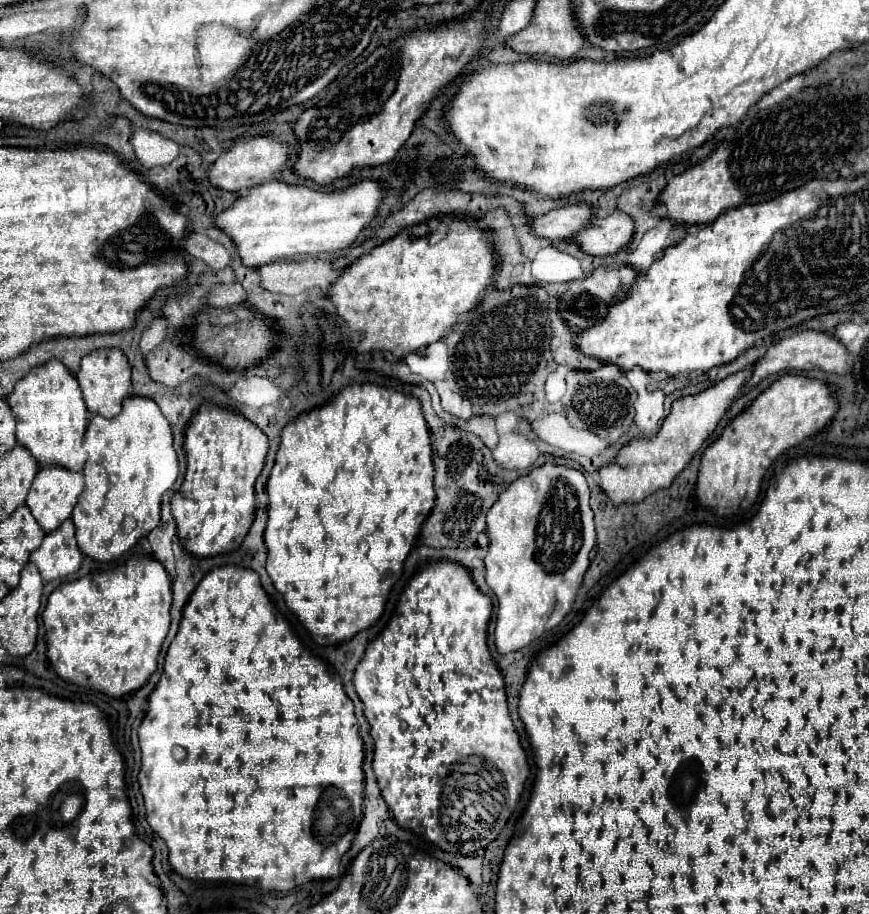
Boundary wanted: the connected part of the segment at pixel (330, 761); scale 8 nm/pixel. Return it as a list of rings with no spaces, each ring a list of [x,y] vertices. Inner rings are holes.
[[[218,566],[200,580],[188,604],[184,606],[180,630],[168,648],[160,682],[148,698],[148,710],[138,728],[138,738],[142,748],[142,768],[138,782],[144,796],[146,818],[152,830],[166,840],[170,852],[168,860],[180,876],[188,880],[230,880],[288,894],[308,880],[332,878],[340,874],[340,858],[350,848],[362,820],[364,752],[362,738],[358,734],[358,722],[354,718],[354,704],[350,698],[346,698],[338,674],[334,674],[326,662],[320,662],[316,656],[312,656],[300,644],[290,624],[282,620],[280,612],[274,610],[254,570],[246,570],[242,566]],[[174,746],[186,748],[188,754],[184,760],[176,760],[172,756]]]

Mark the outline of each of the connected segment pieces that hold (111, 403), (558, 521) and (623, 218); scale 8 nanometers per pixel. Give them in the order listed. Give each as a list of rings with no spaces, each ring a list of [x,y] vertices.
[[[118,348],[92,350],[90,354],[86,354],[82,358],[76,378],[82,388],[84,402],[92,414],[114,418],[122,408],[122,400],[130,396],[130,364],[128,364],[128,358]]]
[[[548,462],[540,468],[534,468],[530,474],[516,478],[490,508],[486,516],[490,550],[484,558],[484,564],[486,584],[498,598],[496,648],[500,654],[524,648],[534,638],[540,638],[542,632],[556,628],[570,612],[584,572],[590,566],[590,550],[596,544],[594,516],[588,498],[590,490],[580,470]]]
[[[616,210],[610,216],[596,216],[584,230],[572,236],[574,242],[578,242],[584,252],[608,258],[616,256],[620,250],[624,250],[634,236],[634,220],[630,214]]]

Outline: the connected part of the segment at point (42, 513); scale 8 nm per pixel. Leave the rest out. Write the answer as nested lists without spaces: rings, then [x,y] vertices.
[[[42,466],[38,474],[34,476],[34,482],[30,486],[30,494],[26,498],[28,508],[32,510],[36,522],[42,526],[44,532],[52,532],[60,526],[62,520],[72,516],[72,510],[76,506],[76,500],[80,492],[84,490],[84,476],[82,472],[72,472],[62,466]]]

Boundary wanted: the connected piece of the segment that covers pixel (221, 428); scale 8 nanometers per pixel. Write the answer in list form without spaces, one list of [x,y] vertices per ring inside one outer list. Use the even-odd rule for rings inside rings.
[[[206,402],[186,428],[186,476],[172,498],[178,538],[194,556],[214,556],[236,550],[254,520],[254,482],[264,468],[268,438],[242,414]]]

